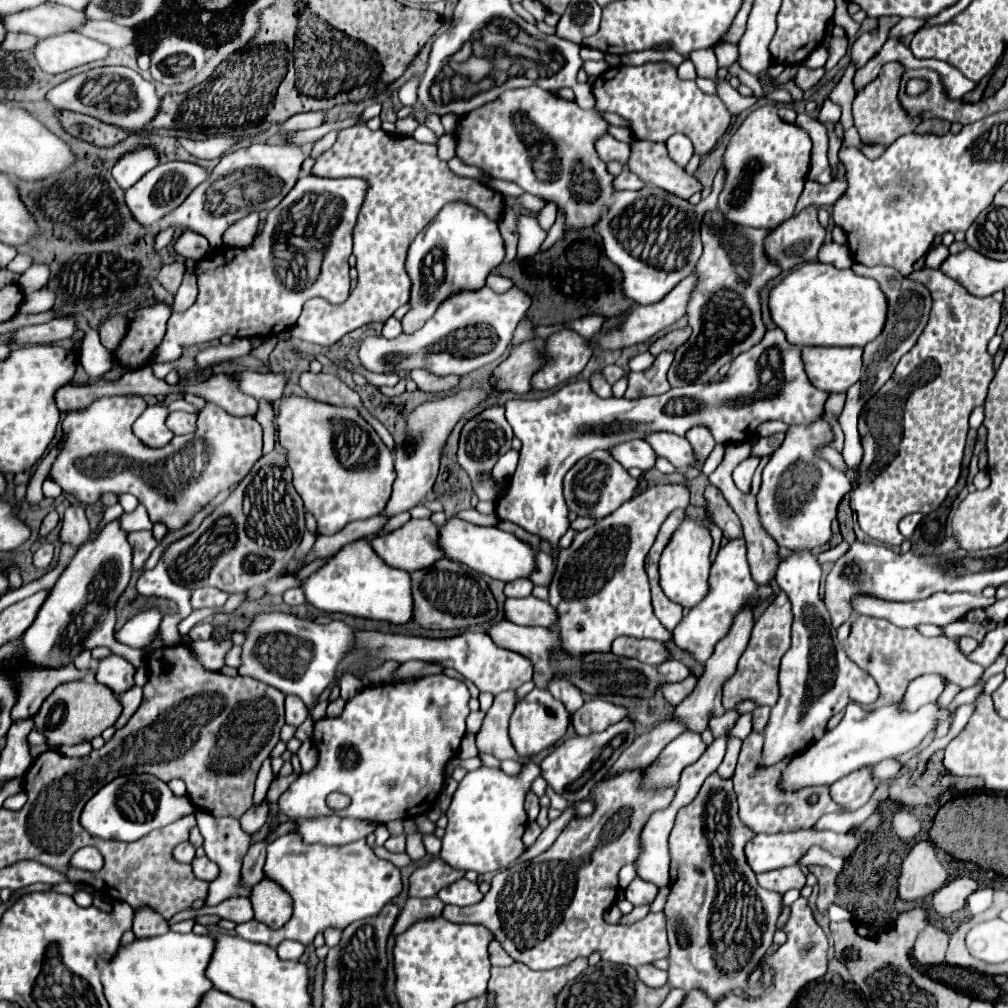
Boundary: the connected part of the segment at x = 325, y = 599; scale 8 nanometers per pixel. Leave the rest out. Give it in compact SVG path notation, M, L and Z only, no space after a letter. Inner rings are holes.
M355 540L343 546L323 568L305 580L303 592L307 602L321 612L341 612L391 624L407 624L413 620L411 574L385 564L365 540Z

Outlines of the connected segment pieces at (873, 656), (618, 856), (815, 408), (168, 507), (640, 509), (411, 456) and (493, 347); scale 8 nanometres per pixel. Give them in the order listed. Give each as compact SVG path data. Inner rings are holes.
M859 614L853 620L849 638L845 640L845 652L859 668L867 670L875 678L881 690L879 698L871 704L871 708L901 700L907 690L907 684L925 672L943 672L949 682L955 682L961 688L975 686L983 674L983 666L967 660L951 638L927 638L915 628L899 628L889 620L865 614Z
M627 772L627 776L619 776L619 780L607 780L607 784L603 784L603 788L599 788L599 796L595 796L597 808L595 808L595 812L593 812L591 818L587 818L587 820L575 818L575 820L561 832L561 836L555 840L555 844L553 844L545 854L541 854L541 856L537 856L537 858L533 858L533 860L529 860L529 862L515 862L513 866L497 872L497 874L493 876L493 880L491 880L489 892L483 896L481 902L477 902L477 904L473 904L473 906L463 906L463 908L459 908L459 906L445 906L443 918L451 920L451 922L483 924L483 926L495 936L495 940L503 946L503 950L505 950L515 962L523 962L523 964L527 964L527 966L533 968L533 970L559 968L559 966L563 966L563 964L569 964L569 962L575 960L577 956L589 956L593 950L601 952L601 958L603 958L603 960L609 960L609 962L615 962L615 964L629 964L629 966L633 966L633 968L643 966L643 964L649 964L649 962L659 960L659 958L667 958L667 954L669 954L669 942L667 942L667 920L665 920L665 914L663 914L663 912L647 914L645 918L641 918L639 922L629 924L629 926L621 926L621 924L617 924L617 926L611 926L611 924L609 924L609 926L607 926L605 920L603 920L603 912L613 906L615 896L617 896L617 872L619 872L625 864L635 862L635 860L641 856L641 852L643 852L643 844L641 844L643 826L647 824L647 820L651 818L653 812L667 808L667 806L673 802L673 798L675 798L675 792L671 792L671 790L669 790L669 792L639 792L639 780L641 780L641 772Z
M781 328L767 330L765 338L757 346L739 354L731 362L725 378L717 378L707 384L691 384L685 388L671 388L661 396L627 400L599 398L587 380L577 380L561 386L557 392L541 400L507 400L505 418L523 446L517 470L495 504L495 514L499 520L519 524L527 532L539 534L555 544L555 540L559 540L559 536L569 528L563 478L577 460L593 450L609 450L637 438L645 440L651 432L685 436L685 432L695 424L711 428L711 434L719 444L745 442L755 434L759 424L769 420L781 420L789 426L811 426L819 414L823 414L827 400L829 394L817 390L807 380L801 348L789 344Z
M105 396L95 400L87 410L67 414L63 420L63 432L67 434L67 440L49 472L49 478L57 480L57 484L61 484L65 492L73 494L83 504L95 504L107 492L115 496L133 494L139 500L139 504L147 508L147 514L153 524L161 522L167 526L169 532L173 532L187 526L189 520L203 506L207 506L223 488L229 488L231 484L247 476L253 462L261 458L263 432L255 418L229 416L225 410L209 402L205 410L199 414L197 432L187 436L175 436L163 448L149 448L131 430L133 422L147 407L141 396Z
M655 484L639 496L621 504L613 514L597 520L591 528L577 532L573 544L559 556L557 570L549 586L549 604L559 614L557 626L563 636L563 648L567 648L567 652L607 652L617 636L653 638L663 642L671 638L671 634L663 628L663 624L659 624L657 616L653 614L643 562L669 512L675 508L685 508L687 504L689 490L685 484Z
M481 388L461 390L459 394L447 394L433 402L425 402L407 416L407 444L405 444L405 450L399 450L399 454L395 454L397 480L393 484L393 494L391 494L385 510L381 512L381 516L389 518L389 516L397 516L401 512L407 512L413 506L417 506L431 492L437 472L439 472L441 448L443 448L451 428L457 424L457 420L467 410L471 410L483 398L485 398L485 392Z
M483 286L479 292L461 292L461 296L451 296L451 300L447 300L447 304L443 304L443 308L439 308L439 312L413 334L401 334L393 340L383 336L365 338L359 346L359 360L365 370L379 374L423 368L437 378L449 374L465 376L477 368L483 368L485 364L495 362L507 352L511 336L529 306L531 298L515 286L505 294L495 294L487 286Z

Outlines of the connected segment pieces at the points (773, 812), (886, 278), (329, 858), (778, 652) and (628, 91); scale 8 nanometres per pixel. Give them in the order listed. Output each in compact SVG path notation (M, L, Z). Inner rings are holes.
M751 732L745 738L745 746L741 746L737 770L733 774L735 794L737 794L737 802L739 802L739 818L755 834L777 834L777 832L803 830L803 828L811 828L823 814L831 814L831 812L845 814L847 812L843 806L839 806L831 798L829 786L809 786L809 788L801 788L801 790L783 790L783 788L779 788L783 770L789 766L789 762L795 756L799 756L799 752L795 752L793 756L783 758L777 764L765 766L765 768L761 764L761 756L763 756L763 732ZM813 792L819 796L817 804L807 802Z
M857 262L851 268L853 268L855 274L875 278L879 282L879 286L883 288L887 300L889 300L889 314L887 314L887 324L883 328L883 334L863 348L863 376L861 376L861 380L857 384L853 384L847 390L847 402L845 402L845 408L843 408L841 416L839 416L839 424L841 424L841 430L845 434L845 444L843 444L843 452L841 454L843 454L843 460L849 466L855 468L859 464L859 456L861 456L861 444L859 444L859 432L857 432L859 412L861 412L863 404L871 396L875 396L879 392L879 388L891 378L891 374L893 374L895 366L899 364L899 360L915 346L917 338L921 336L923 328L929 322L933 298L931 298L929 288L923 282L899 276L899 274L895 274L895 268L887 268L887 266L869 268L869 266L857 264Z
M285 834L267 846L265 876L279 882L291 894L295 904L293 918L277 930L263 928L261 922L249 920L239 924L235 932L243 940L269 944L271 948L277 948L283 940L297 940L309 946L317 934L329 928L345 930L361 918L379 916L379 912L403 892L399 868L377 858L365 840L355 840L345 846L325 846L303 844L295 834Z
M779 592L771 604L763 610L759 620L753 626L751 640L743 656L739 658L737 672L723 684L723 704L725 710L731 710L739 700L755 700L759 706L775 706L779 700L779 662L791 646L791 602L783 592Z
M643 64L643 66L617 66L609 68L603 72L595 84L593 84L593 94L597 100L597 110L599 112L615 112L621 118L629 122L629 128L637 140L651 140L651 142L665 142L671 134L683 132L687 138L691 138L695 146L697 156L709 154L717 140L725 134L731 122L731 114L727 106L717 98L717 96L707 96L703 94L695 82L683 82L677 76L677 68L671 64Z

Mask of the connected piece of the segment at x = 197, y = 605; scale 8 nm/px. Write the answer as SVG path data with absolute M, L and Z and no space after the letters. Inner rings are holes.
M197 588L191 594L191 606L193 610L201 610L201 608L223 608L227 602L225 592L217 590L217 588Z

